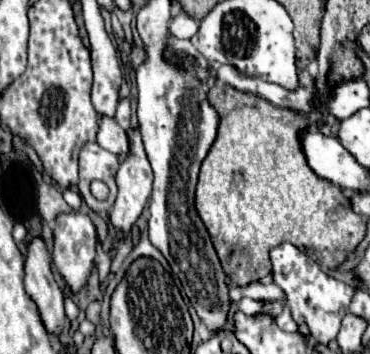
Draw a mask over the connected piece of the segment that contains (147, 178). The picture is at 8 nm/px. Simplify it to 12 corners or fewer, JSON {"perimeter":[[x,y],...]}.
{"perimeter":[[139,128],[117,172],[113,228],[129,232],[153,186]]}

